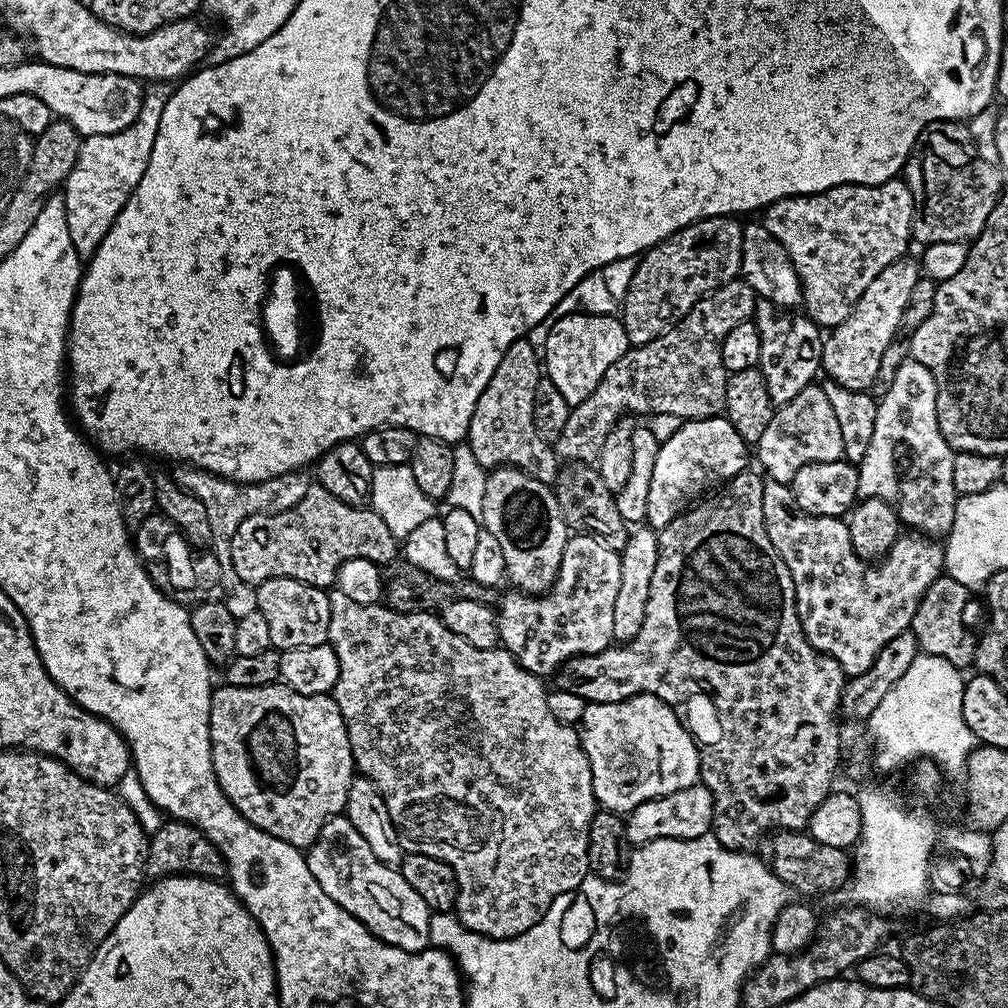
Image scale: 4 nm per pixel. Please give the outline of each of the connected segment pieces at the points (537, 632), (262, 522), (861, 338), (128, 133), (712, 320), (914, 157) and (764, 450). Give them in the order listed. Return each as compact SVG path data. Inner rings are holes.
M572 534L565 542L559 557L560 569L547 592L536 595L523 590L508 593L505 591L496 612L496 625L500 631L499 643L527 672L541 678L551 677L561 664L573 656L589 656L601 652L613 643L612 611L614 598L618 594L618 582L622 582L620 553L602 546L602 542L589 536Z
M318 482L309 483L306 498L298 502L288 512L279 512L273 516L251 516L234 530L232 539L232 569L246 586L259 586L263 580L275 576L301 580L315 588L331 589L336 582L336 571L347 560L366 558L378 565L386 565L397 559L398 540L390 534L386 522L371 507L355 508L330 494Z
M908 259L890 262L890 266L886 266L886 270L882 270L882 274L878 274L878 278L866 286L866 294L862 294L854 310L850 310L850 318L827 333L820 362L823 375L828 375L827 379L831 383L859 392L871 389L876 383L882 354L886 354L886 346L897 339L899 332L896 331L904 324L904 311L906 302L910 302L910 290L914 290L914 282L922 278L921 265Z
M163 87L153 88L156 88L153 92L145 91L142 110L138 118L126 126L126 130L83 137L76 164L63 182L66 226L70 230L70 242L74 242L74 250L80 255L81 261L92 259L150 162L154 138L158 134L158 122L169 97L167 91L160 89Z
M743 278L731 280L728 284L723 284L720 288L715 288L708 295L704 296L693 306L686 314L686 318L682 318L675 326L671 328L666 334L662 334L654 342L649 344L642 344L639 346L629 347L628 352L622 359L614 366L610 366L610 370L606 370L606 374L602 378L602 382L598 382L596 389L584 399L581 404L575 405L572 408L570 418L566 418L566 426L562 426L562 434L554 441L554 451L561 461L575 462L578 464L591 465L593 462L599 461L599 451L602 450L608 432L615 426L616 421L625 414L635 414L640 418L647 418L653 414L674 414L681 422L685 420L705 420L711 416L719 416L724 411L724 399L726 398L726 386L728 385L728 377L730 373L722 366L722 342L726 338L726 334L730 334L730 330L734 330L734 326L738 326L742 322L752 320L755 310L757 295L755 290L745 282Z
M935 120L932 124L927 124L922 130L922 134L918 134L916 145L912 147L912 152L908 156L908 163L904 165L903 175L906 177L906 183L912 195L912 240L920 243L920 246L927 246L934 242L971 241L984 228L986 218L990 218L992 207L996 204L996 198L1002 187L999 176L1001 173L998 171L997 165L982 162L982 158L977 153L970 154L970 158L962 164L946 162L944 158L940 158L936 154L936 152L944 152L944 148L942 148L944 144L962 144L962 146L972 144L972 142L966 142L966 133L968 133L967 127L954 120ZM934 134L938 138L952 138L958 142L946 142L946 140L934 142L934 138L932 138Z
M816 382L808 384L802 394L779 405L770 418L770 426L766 426L762 438L754 445L754 452L760 455L759 467L766 473L767 479L786 485L791 485L794 474L798 474L798 470L810 462L841 459L844 454L842 426L838 426L834 406L830 406L830 398L826 398L823 387Z

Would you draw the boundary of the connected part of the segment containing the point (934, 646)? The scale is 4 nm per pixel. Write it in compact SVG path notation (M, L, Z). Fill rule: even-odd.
M941 574L930 586L930 590L926 590L922 602L918 602L918 610L910 629L923 655L946 658L946 662L961 670L967 669L967 664L971 665L974 660L974 636L968 633L968 628L964 625L968 592L969 585L958 582L947 574Z

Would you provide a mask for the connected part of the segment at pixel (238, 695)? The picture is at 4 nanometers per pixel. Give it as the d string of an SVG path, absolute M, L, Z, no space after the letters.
M283 682L238 688L224 684L212 693L210 710L212 769L238 814L258 830L307 850L320 837L322 826L347 809L354 779L348 727L331 695L298 694Z

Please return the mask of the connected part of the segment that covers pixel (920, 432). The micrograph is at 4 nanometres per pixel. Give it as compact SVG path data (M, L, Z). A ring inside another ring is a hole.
M911 358L904 361L898 374L894 374L894 386L890 386L886 395L879 397L876 405L874 438L870 438L870 450L866 450L866 458L858 465L858 490L863 499L878 498L886 501L900 516L901 525L908 527L909 524L912 527L909 529L926 536L944 538L954 526L958 497L954 490L954 450L946 442L940 429L936 389L936 378L931 369Z

